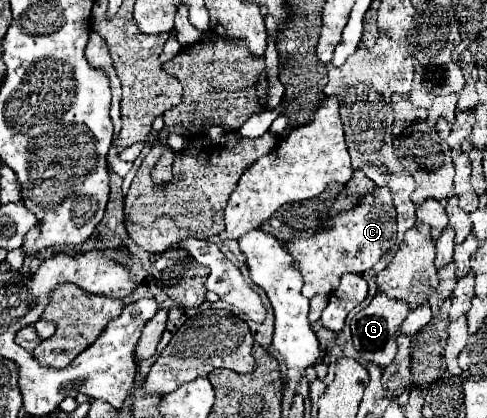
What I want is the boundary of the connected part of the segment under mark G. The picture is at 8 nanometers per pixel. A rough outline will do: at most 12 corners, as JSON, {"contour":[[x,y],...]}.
{"contour":[[377,293],[351,321],[359,355],[387,367],[409,303]]}

